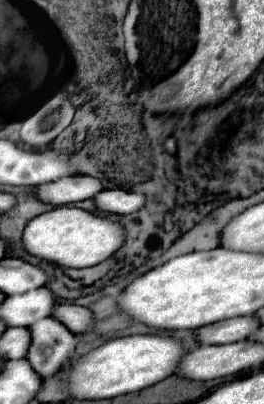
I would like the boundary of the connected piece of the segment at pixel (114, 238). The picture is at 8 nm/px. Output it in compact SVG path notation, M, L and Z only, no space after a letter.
M58 206L50 212L44 212L34 220L30 220L28 226L24 228L24 248L28 254L68 268L96 266L106 258L114 256L122 246L124 246L124 228L120 222L70 206Z

